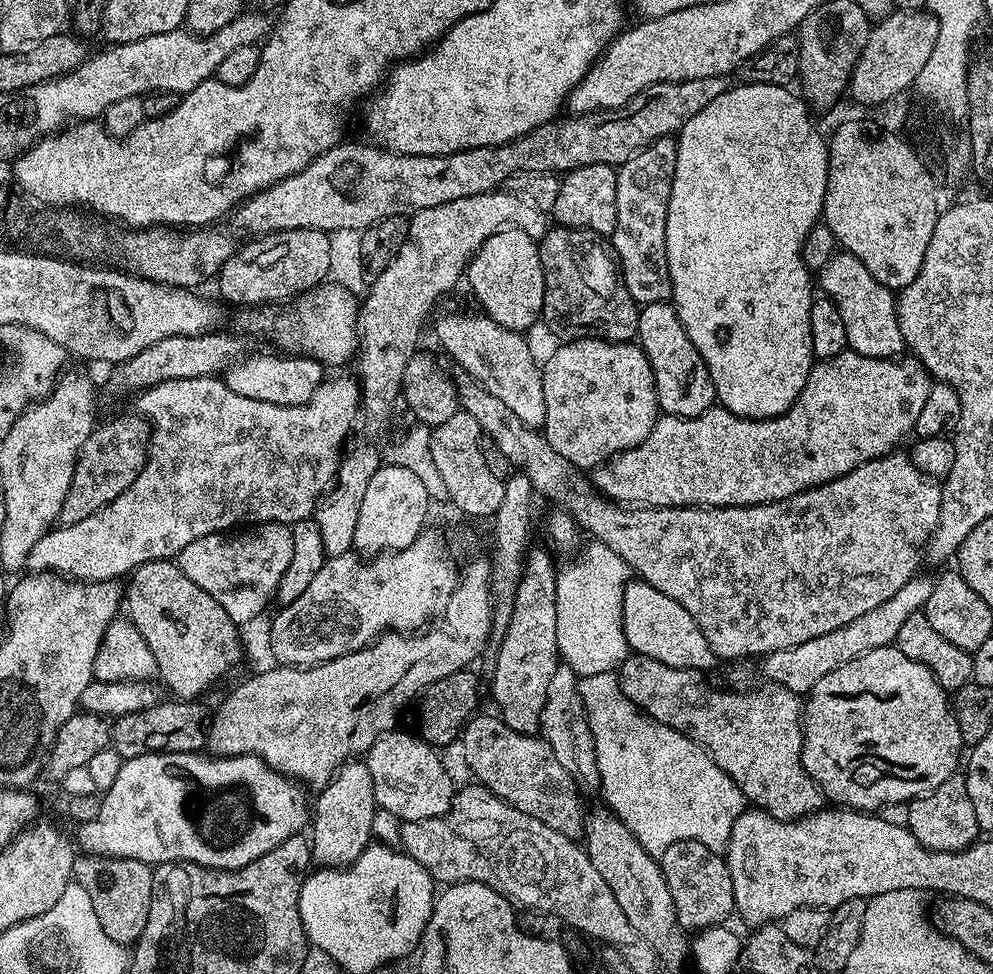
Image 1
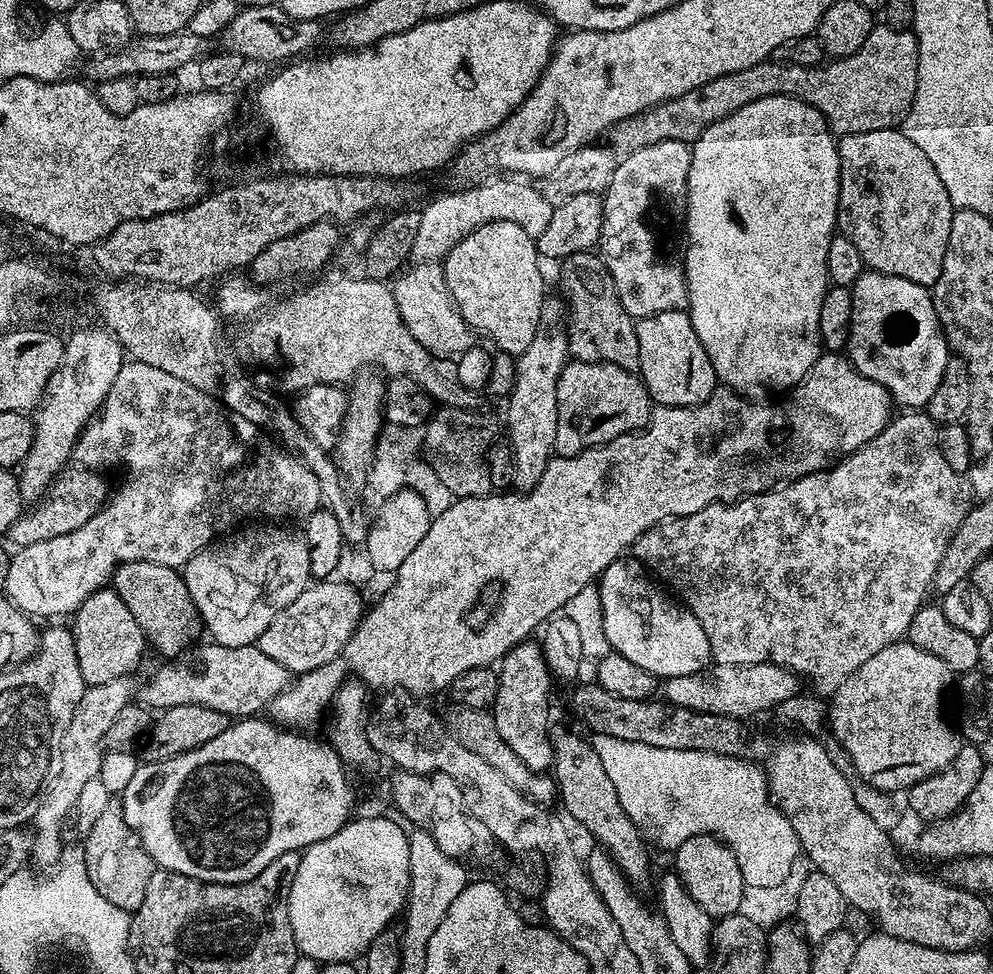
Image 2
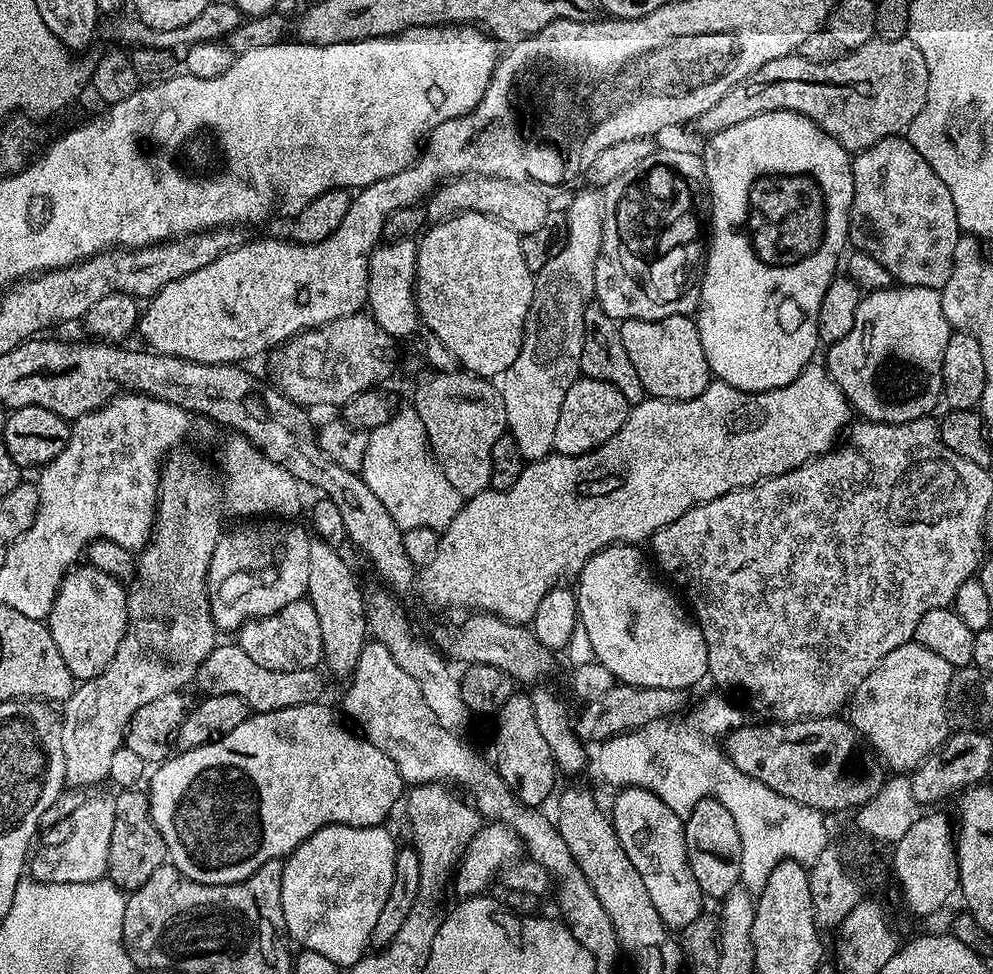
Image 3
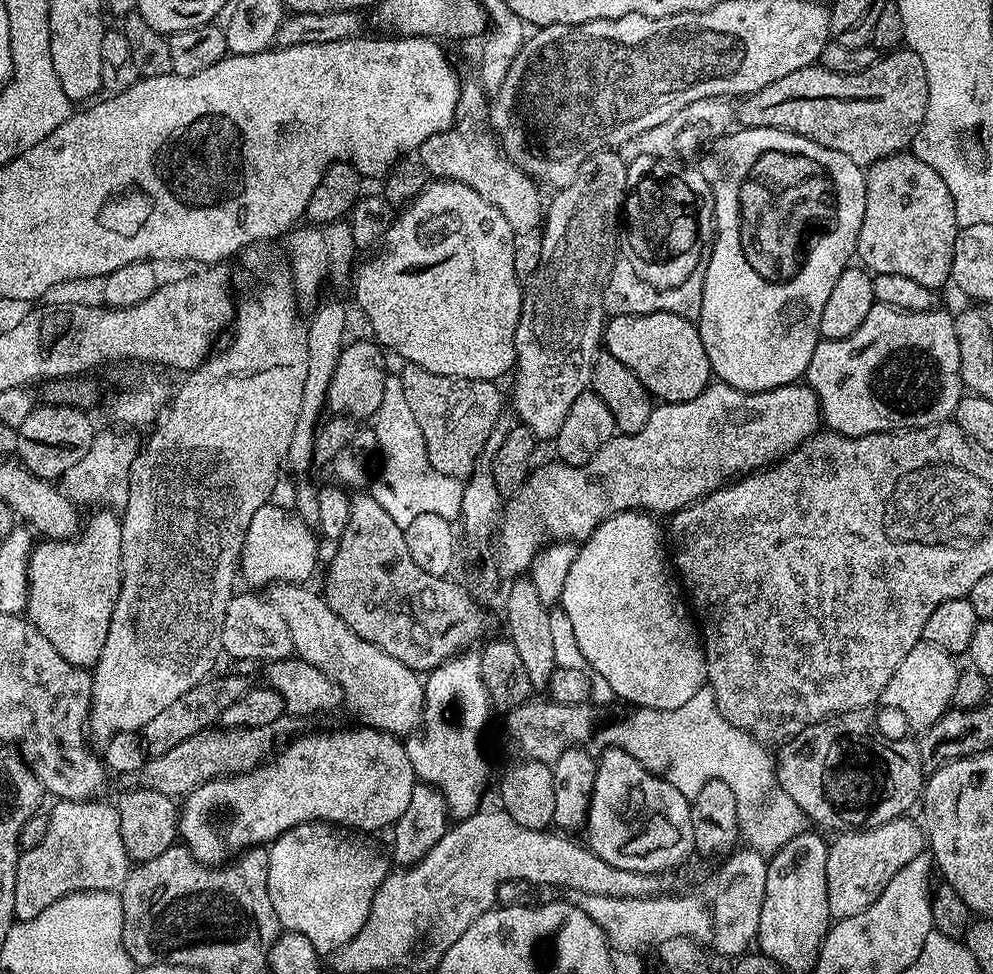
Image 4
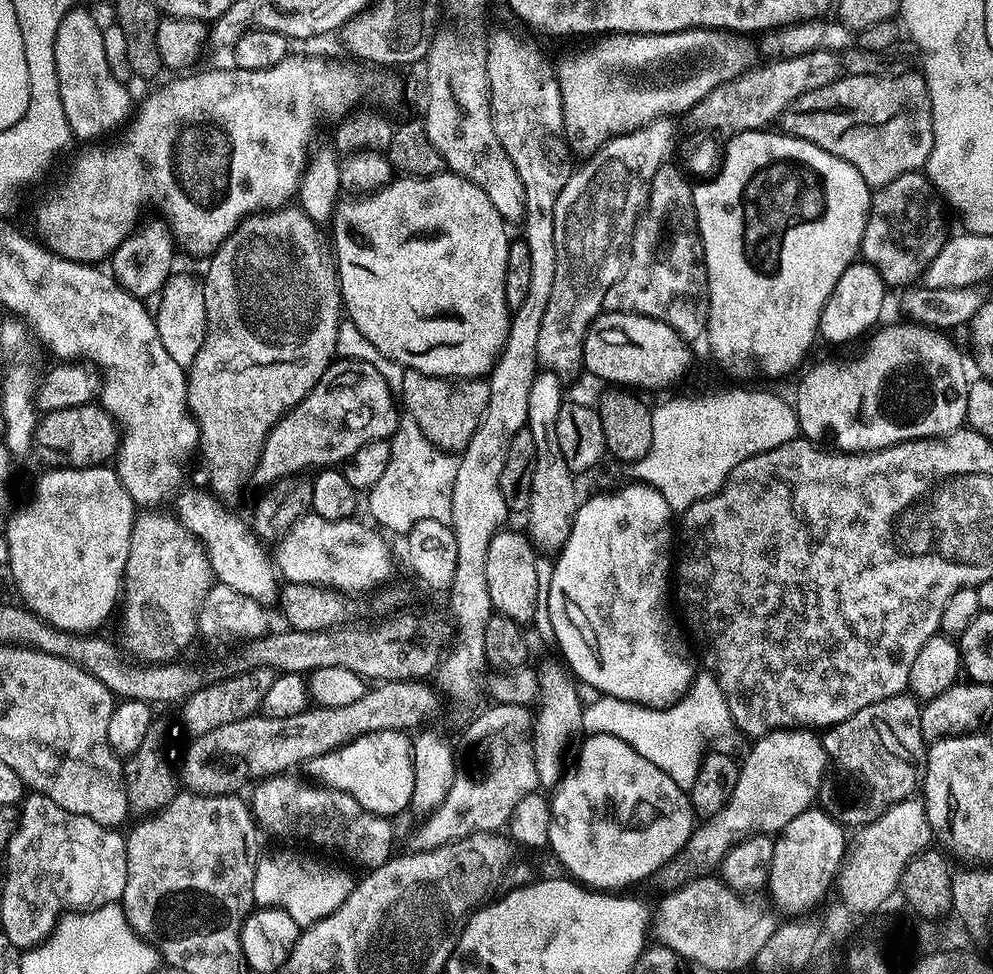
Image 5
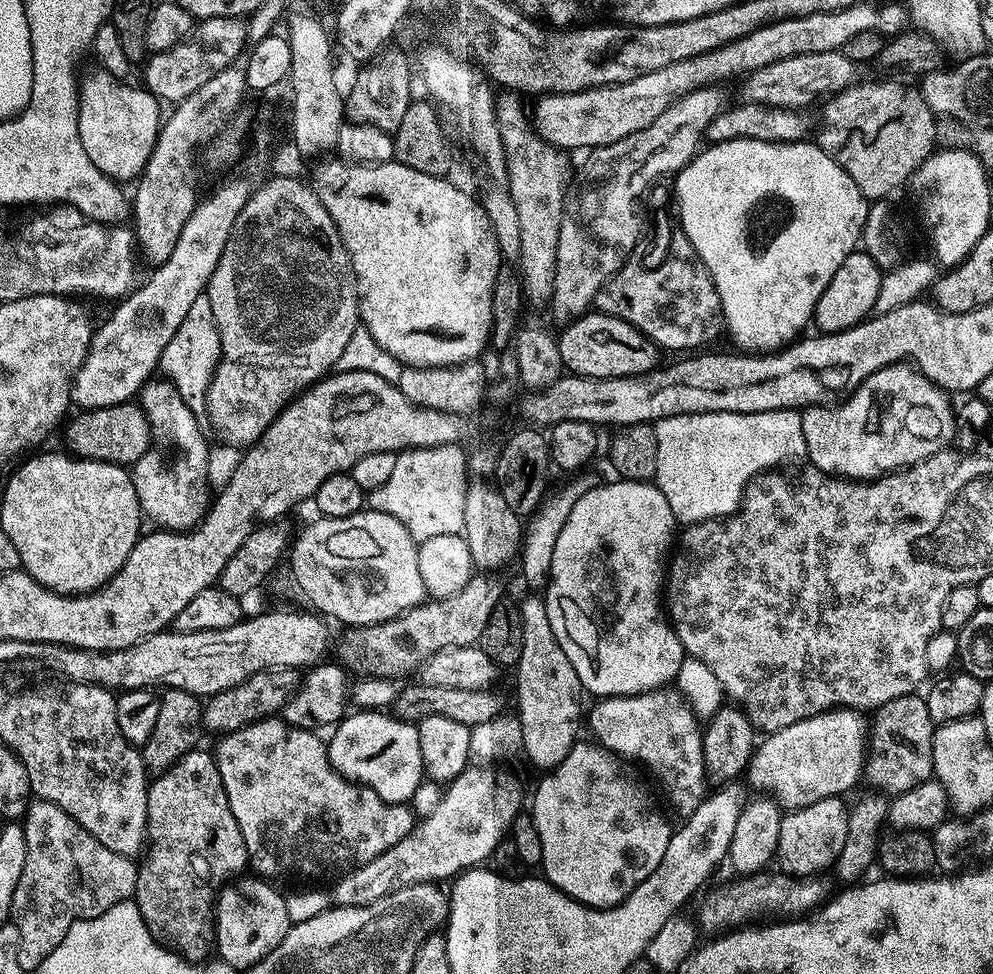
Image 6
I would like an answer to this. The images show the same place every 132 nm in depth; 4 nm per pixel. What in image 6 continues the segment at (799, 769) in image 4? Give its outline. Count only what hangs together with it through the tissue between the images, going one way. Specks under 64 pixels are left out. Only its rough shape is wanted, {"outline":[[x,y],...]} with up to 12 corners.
{"outline":[[923,695],[875,709],[863,779],[888,798],[933,779]]}

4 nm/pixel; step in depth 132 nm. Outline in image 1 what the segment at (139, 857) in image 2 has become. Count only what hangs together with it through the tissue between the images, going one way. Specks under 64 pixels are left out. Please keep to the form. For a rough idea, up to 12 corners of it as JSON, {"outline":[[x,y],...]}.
{"outline":[[77,855],[72,879],[102,930],[135,945],[150,918],[153,865]]}

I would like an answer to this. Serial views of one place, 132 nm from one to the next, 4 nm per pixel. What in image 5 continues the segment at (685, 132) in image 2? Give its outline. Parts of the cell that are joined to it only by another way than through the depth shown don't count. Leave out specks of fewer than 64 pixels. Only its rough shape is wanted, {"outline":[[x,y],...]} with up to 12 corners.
{"outline":[[919,71],[841,75],[780,115],[875,190],[928,163]]}

